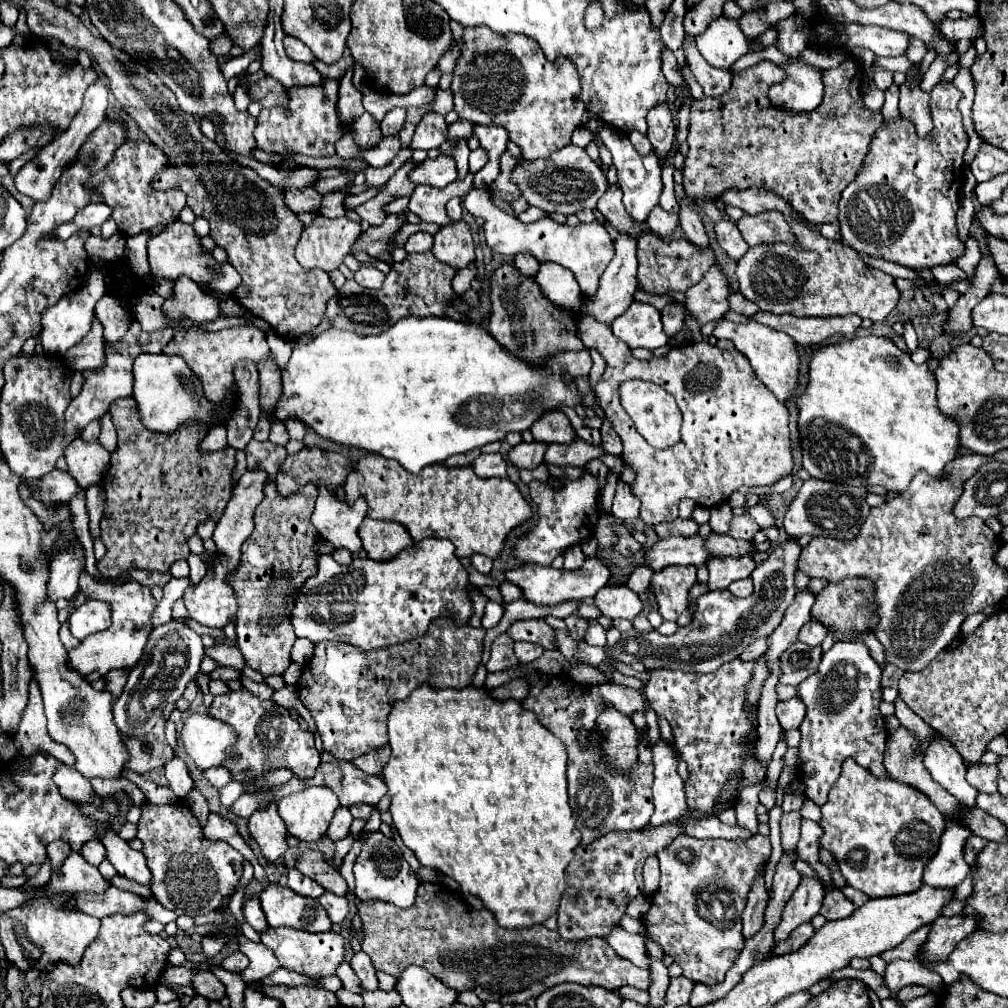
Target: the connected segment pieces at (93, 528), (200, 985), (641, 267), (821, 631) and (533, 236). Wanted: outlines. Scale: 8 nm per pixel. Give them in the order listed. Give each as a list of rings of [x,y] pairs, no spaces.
[[[92,485],[86,491],[86,505],[90,515],[90,535],[92,539],[100,537],[100,519],[104,513],[104,489],[102,485]]]
[[[206,971],[206,973],[198,973],[194,977],[194,991],[202,997],[208,997],[208,999],[216,999],[220,1001],[222,997],[226,997],[226,987],[224,983],[212,973],[212,971]]]
[[[646,231],[638,239],[638,283],[640,289],[654,295],[668,295],[668,293],[684,293],[692,285],[696,285],[702,275],[716,263],[716,255],[710,247],[696,247],[688,239],[674,239],[664,241],[652,231]]]
[[[812,619],[812,621],[808,621],[808,623],[800,629],[800,641],[806,643],[806,645],[810,645],[810,647],[814,647],[814,645],[820,645],[820,643],[824,641],[826,633],[828,633],[828,629],[826,629],[822,623],[816,623],[816,621]]]
[[[472,189],[464,197],[464,207],[474,217],[484,219],[484,235],[492,251],[502,255],[516,255],[516,253],[528,251],[538,261],[556,261],[574,273],[582,289],[582,295],[592,295],[592,291],[596,291],[596,285],[600,275],[604,273],[604,267],[614,257],[614,241],[610,239],[606,227],[598,219],[594,219],[590,225],[580,223],[576,227],[570,227],[570,225],[560,225],[550,217],[542,217],[540,221],[526,225],[516,215],[504,213],[502,209],[498,209],[492,201],[492,195],[488,195],[488,189]]]

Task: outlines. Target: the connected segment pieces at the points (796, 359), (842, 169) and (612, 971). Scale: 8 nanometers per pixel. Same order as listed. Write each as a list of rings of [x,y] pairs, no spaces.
[[[722,321],[714,329],[714,337],[718,337],[718,339],[724,337],[724,339],[734,341],[736,349],[742,351],[750,359],[750,365],[752,365],[756,377],[776,395],[776,399],[780,403],[786,403],[786,399],[798,389],[798,385],[800,385],[798,375],[800,375],[802,357],[798,353],[796,341],[790,335],[786,335],[782,331],[776,331],[772,327],[760,325],[760,323],[738,325],[738,323],[732,323],[732,321]]]
[[[852,57],[834,69],[822,71],[824,99],[814,111],[792,113],[774,107],[768,99],[768,91],[774,83],[784,81],[784,69],[768,61],[768,65],[752,65],[734,75],[732,87],[720,97],[704,97],[692,103],[690,113],[690,153],[684,163],[684,189],[694,199],[718,197],[724,187],[758,187],[768,189],[784,197],[796,211],[800,211],[812,223],[834,223],[838,219],[838,201],[844,187],[856,177],[872,133],[880,127],[882,115],[868,111],[862,103],[862,79],[864,67]]]
[[[420,883],[418,887],[418,897],[416,897],[416,903],[408,909],[402,909],[402,907],[396,907],[394,903],[386,903],[386,901],[380,901],[380,899],[370,899],[370,901],[362,901],[358,905],[358,915],[362,919],[362,925],[364,925],[364,941],[362,941],[362,951],[370,955],[372,959],[372,965],[376,971],[384,971],[384,973],[390,973],[390,975],[400,975],[400,971],[408,965],[422,965],[424,969],[428,969],[436,979],[440,979],[446,987],[454,989],[454,991],[472,991],[476,993],[484,1003],[486,1001],[500,1001],[502,1005],[504,1003],[526,1003],[528,999],[532,997],[538,997],[540,993],[544,993],[548,987],[554,987],[558,983],[580,983],[580,985],[598,985],[598,987],[604,987],[608,991],[616,991],[620,989],[622,985],[632,985],[636,989],[648,989],[650,987],[650,971],[648,969],[642,969],[642,967],[636,967],[632,961],[620,957],[610,945],[606,939],[602,937],[590,937],[590,939],[584,939],[584,941],[564,941],[560,937],[558,931],[550,931],[546,929],[544,925],[532,925],[532,927],[526,927],[526,929],[506,929],[506,927],[500,927],[496,925],[496,917],[492,915],[492,911],[488,909],[482,909],[482,911],[476,911],[472,909],[464,899],[458,897],[460,893],[454,893],[454,891],[444,891],[442,885],[438,883]]]

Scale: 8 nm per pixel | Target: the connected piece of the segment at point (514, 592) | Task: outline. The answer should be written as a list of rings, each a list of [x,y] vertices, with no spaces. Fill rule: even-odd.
[[[504,581],[500,585],[500,591],[502,591],[502,597],[504,597],[506,603],[516,601],[516,599],[520,599],[524,595],[524,591],[520,587],[516,587],[516,583],[510,583],[510,581]]]

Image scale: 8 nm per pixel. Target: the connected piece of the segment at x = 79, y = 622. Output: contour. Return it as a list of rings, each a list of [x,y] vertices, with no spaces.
[[[90,599],[70,615],[70,631],[76,639],[86,639],[98,631],[108,629],[110,605],[106,601]]]

